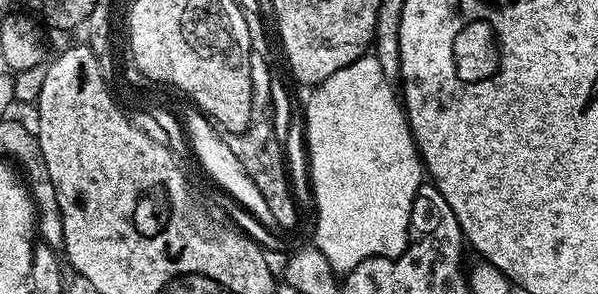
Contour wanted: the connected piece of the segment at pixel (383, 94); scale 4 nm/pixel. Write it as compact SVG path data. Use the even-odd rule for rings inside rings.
M375 55L362 56L350 67L342 67L342 71L334 71L330 79L315 86L311 90L312 98L308 106L302 109L306 126L306 148L308 150L308 163L312 179L312 195L314 210L316 209L316 241L315 248L328 260L328 265L337 274L350 272L358 263L371 257L400 257L404 248L408 246L408 228L410 227L410 211L412 201L416 198L418 187L426 177L426 170L420 160L420 152L416 149L416 141L412 137L412 128L408 126L408 116L404 113L404 106L398 96L397 86L390 79L386 79L386 71L382 71L382 63L378 63Z

